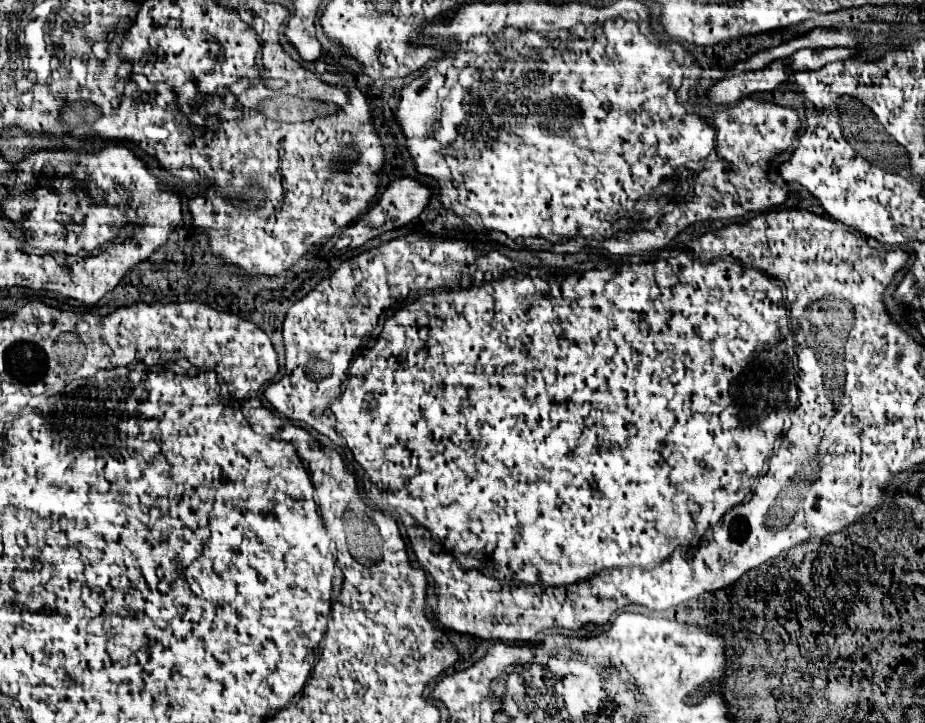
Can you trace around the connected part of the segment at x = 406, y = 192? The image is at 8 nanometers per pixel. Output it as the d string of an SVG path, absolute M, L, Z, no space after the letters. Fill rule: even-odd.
M397 178L397 180L393 180L385 188L385 192L381 194L381 198L355 222L355 232L351 232L351 246L349 248L357 248L363 242L375 238L375 236L379 236L383 232L389 232L389 230L403 228L403 226L411 224L411 220L417 218L423 212L423 208L427 206L429 196L431 196L429 188L423 186L421 182L413 180L413 178ZM379 208L381 208L381 214L377 214Z

